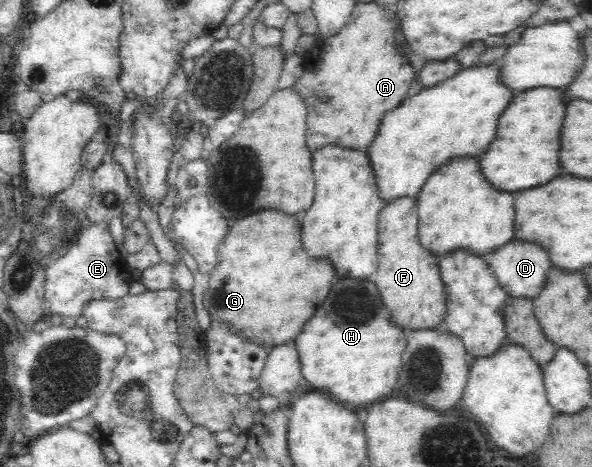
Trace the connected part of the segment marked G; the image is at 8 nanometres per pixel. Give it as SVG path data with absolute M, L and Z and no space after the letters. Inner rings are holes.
M256 212L233 223L223 241L216 246L216 262L206 274L208 284L202 292L202 308L213 324L221 326L226 333L232 333L232 337L246 345L267 350L288 345L304 330L304 324L322 307L330 294L330 282L334 280L332 270L328 270L328 266L320 266L320 262L308 262L304 258L300 228L294 220L296 216L288 222L286 216Z

